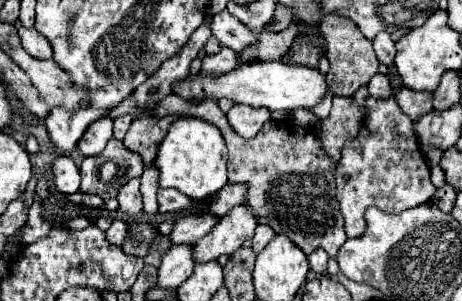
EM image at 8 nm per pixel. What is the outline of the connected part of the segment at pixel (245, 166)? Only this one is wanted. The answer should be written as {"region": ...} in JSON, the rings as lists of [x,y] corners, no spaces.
{"region":[[[176,94],[162,98],[154,108],[148,108],[148,112],[154,116],[192,116],[214,124],[228,146],[228,182],[248,186],[244,202],[258,216],[258,222],[268,224],[276,234],[288,236],[304,254],[310,254],[314,248],[324,248],[330,258],[336,258],[340,244],[346,242],[344,220],[336,200],[336,164],[322,152],[322,142],[314,130],[304,130],[304,126],[292,120],[268,120],[258,136],[246,140],[234,134],[216,100],[190,104]]]}

